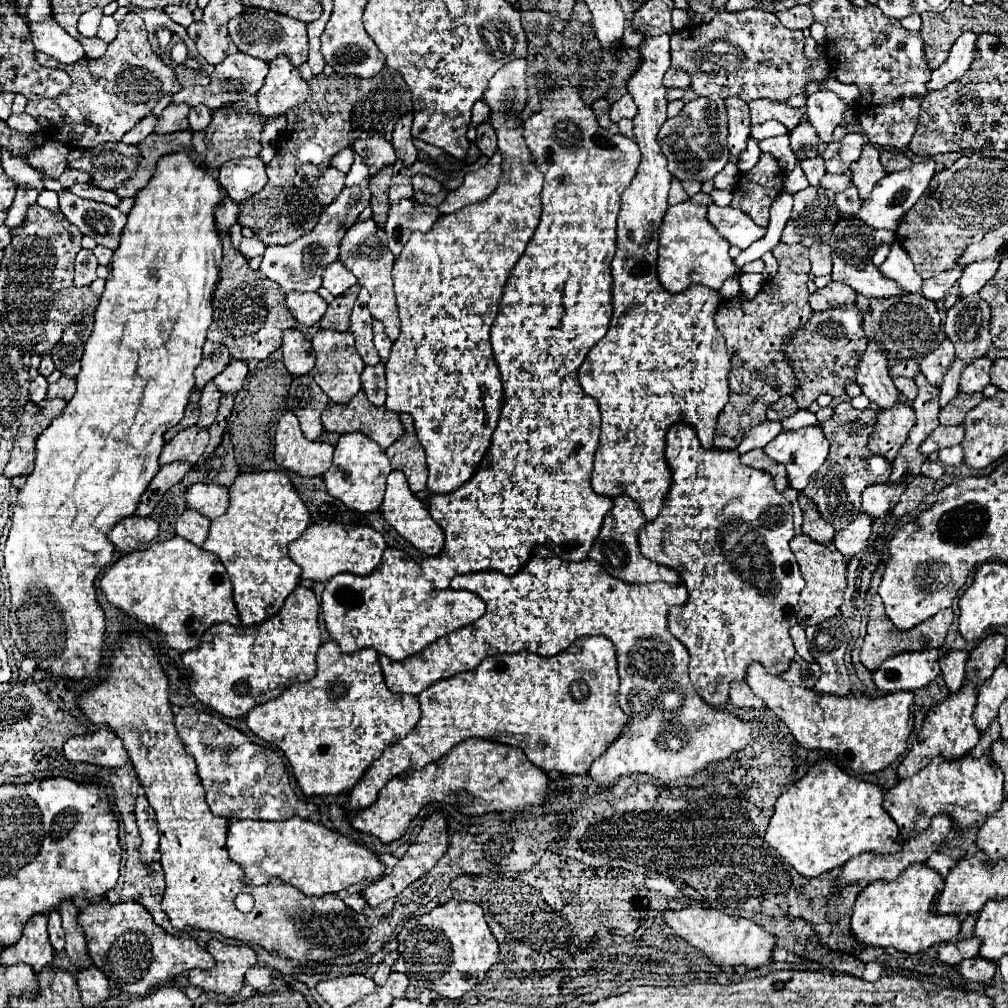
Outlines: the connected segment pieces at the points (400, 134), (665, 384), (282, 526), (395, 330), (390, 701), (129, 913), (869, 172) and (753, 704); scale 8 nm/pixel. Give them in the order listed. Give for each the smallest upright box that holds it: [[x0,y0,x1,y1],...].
[[393,114,417,166],[577,34,731,522],[203,472,311,626],[339,220,399,342],[245,642,419,796],[79,900,215,996],[851,144,885,200],[729,682,763,708]]

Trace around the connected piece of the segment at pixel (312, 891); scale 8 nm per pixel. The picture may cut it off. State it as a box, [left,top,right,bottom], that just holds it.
[227,816,385,896]

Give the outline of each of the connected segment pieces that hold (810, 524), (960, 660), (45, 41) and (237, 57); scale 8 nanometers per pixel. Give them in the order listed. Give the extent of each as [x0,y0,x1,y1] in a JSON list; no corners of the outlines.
[[799,496,835,546],[941,650,969,694],[31,20,85,64],[171,52,267,110]]

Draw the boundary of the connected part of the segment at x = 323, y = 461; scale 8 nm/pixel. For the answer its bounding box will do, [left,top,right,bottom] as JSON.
[273,412,333,476]

